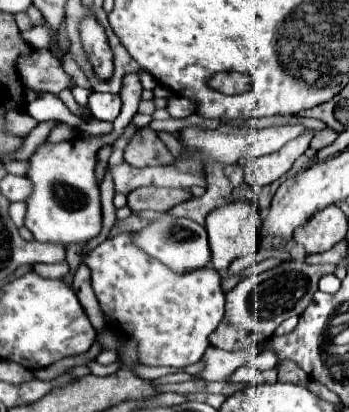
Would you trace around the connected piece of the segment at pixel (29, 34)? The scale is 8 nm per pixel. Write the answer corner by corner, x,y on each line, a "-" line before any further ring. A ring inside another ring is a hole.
47,25
23,31
21,37
35,49
49,49
49,45
53,41
53,33
51,33
51,29
47,29

